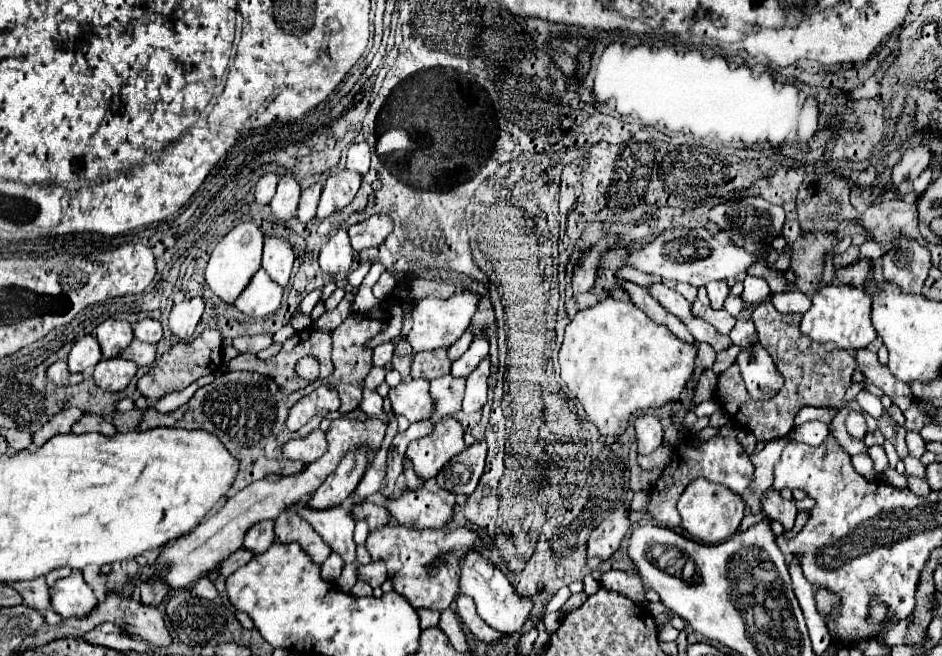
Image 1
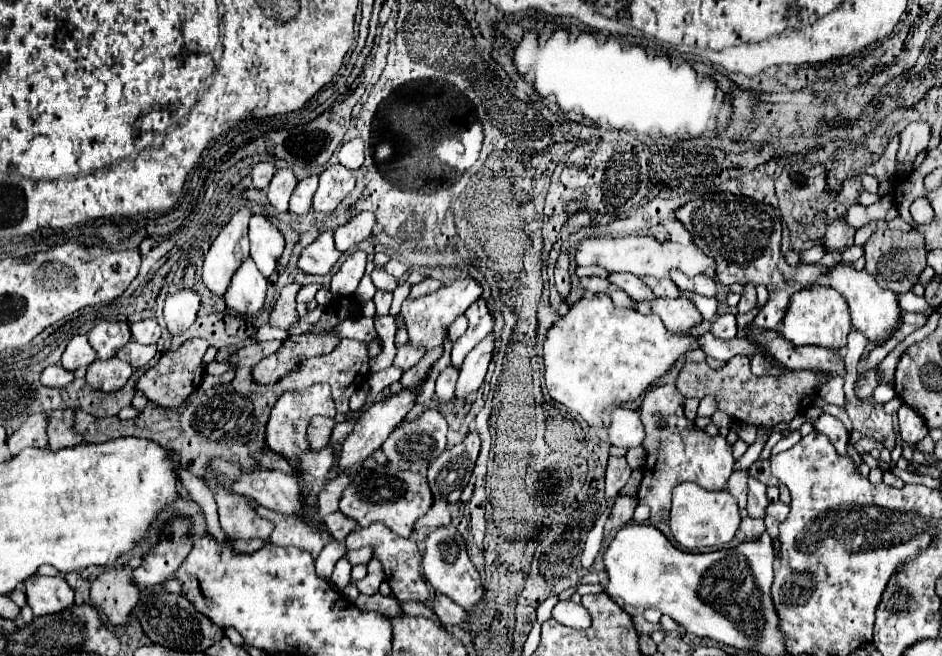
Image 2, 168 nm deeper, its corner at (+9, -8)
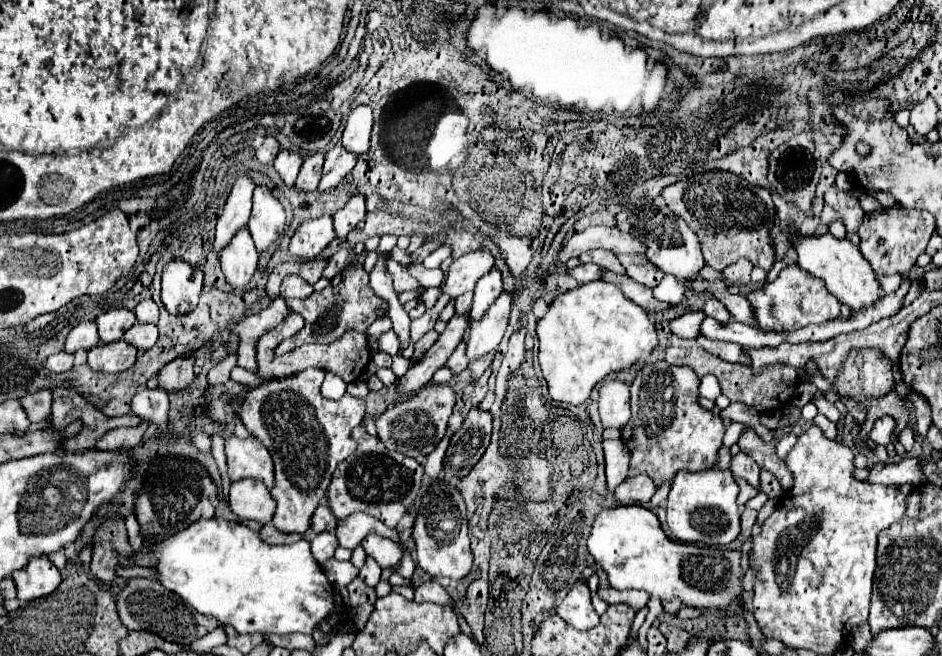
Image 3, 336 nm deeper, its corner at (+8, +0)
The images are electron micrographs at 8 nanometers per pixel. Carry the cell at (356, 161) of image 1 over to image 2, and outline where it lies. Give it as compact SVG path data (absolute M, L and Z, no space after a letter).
M353 139L339 149L339 163L351 171L357 171L363 165L363 141Z

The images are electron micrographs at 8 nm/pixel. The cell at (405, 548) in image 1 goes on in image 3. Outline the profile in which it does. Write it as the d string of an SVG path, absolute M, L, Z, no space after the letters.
M354 513L348 515L344 519L338 521L338 529L336 529L336 537L338 537L338 545L346 547L346 549L354 549L366 535L376 533L376 535L384 535L384 537L394 537L394 541L398 541L398 531L386 527L382 521L366 515L366 513Z

